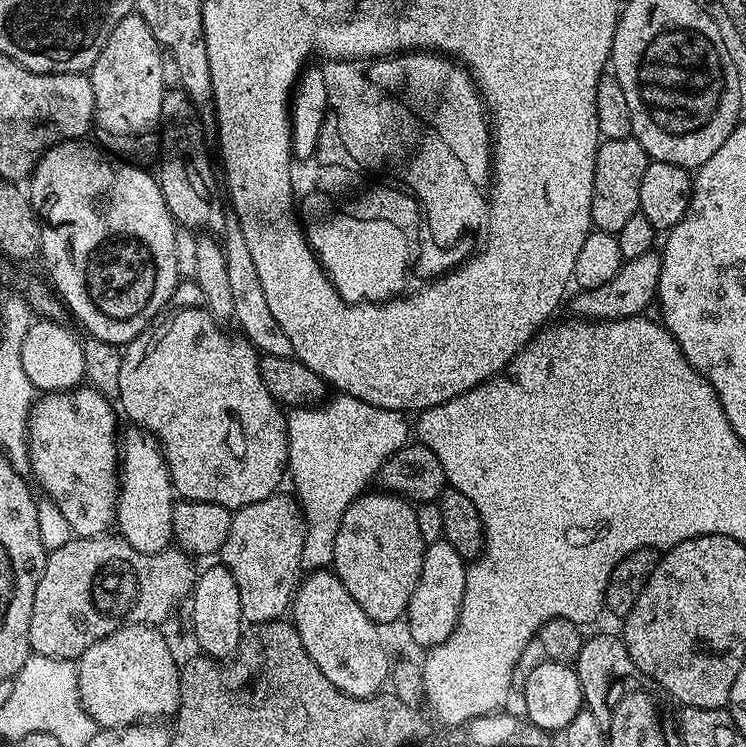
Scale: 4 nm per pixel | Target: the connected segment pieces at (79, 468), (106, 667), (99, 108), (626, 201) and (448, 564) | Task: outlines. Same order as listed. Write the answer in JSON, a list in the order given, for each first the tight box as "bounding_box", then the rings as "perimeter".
[{"bounding_box":[28,387,118,537],"perimeter":[[[88,387],[41,395],[28,418],[31,471],[36,471],[43,495],[70,522],[77,537],[105,535],[116,519],[118,412],[113,401],[111,404],[102,393]]]},{"bounding_box":[77,624,181,728],"perimeter":[[[125,624],[112,632],[105,640],[94,642],[90,650],[80,656],[77,670],[77,692],[80,704],[86,714],[100,728],[121,728],[127,724],[156,722],[160,716],[171,717],[180,707],[181,669],[176,669],[172,648],[164,641],[164,636],[155,627],[147,624]]]},{"bounding_box":[90,14,166,158],"perimeter":[[[139,14],[122,18],[98,54],[97,60],[90,69],[90,79],[94,86],[94,106],[96,119],[94,121],[95,135],[100,135],[99,143],[109,153],[120,158],[136,158],[147,152],[155,153],[160,135],[160,115],[162,114],[162,98],[166,91],[164,85],[164,60],[160,43],[154,38],[150,26],[146,26]]]},{"bounding_box":[592,136,649,233],"perimeter":[[[632,136],[617,140],[604,140],[594,162],[594,194],[592,195],[592,226],[598,232],[618,233],[626,221],[640,211],[638,190],[642,174],[649,164],[646,150]]]},{"bounding_box":[406,540,466,650],"perimeter":[[[435,540],[424,549],[422,574],[406,613],[408,636],[421,650],[438,646],[454,634],[454,626],[462,610],[462,594],[466,594],[466,562],[448,540]]]}]

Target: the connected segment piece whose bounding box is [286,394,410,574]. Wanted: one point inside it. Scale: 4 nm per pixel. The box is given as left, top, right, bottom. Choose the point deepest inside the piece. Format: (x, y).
(334, 449)

